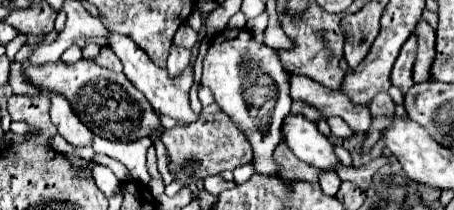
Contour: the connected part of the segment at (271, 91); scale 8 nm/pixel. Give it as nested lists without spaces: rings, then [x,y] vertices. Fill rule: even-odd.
[[[224,29],[210,41],[204,55],[202,85],[210,87],[216,103],[248,137],[254,151],[254,169],[262,175],[274,175],[274,149],[282,141],[282,121],[290,113],[290,73],[282,67],[278,53],[258,43],[248,29]]]

